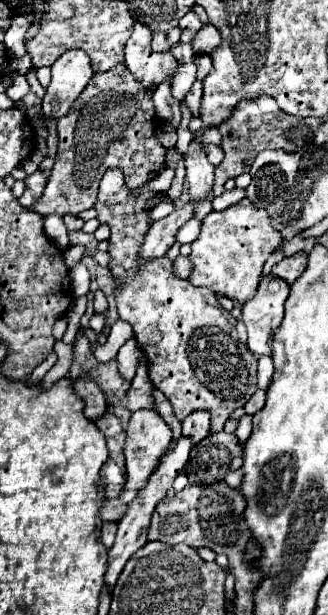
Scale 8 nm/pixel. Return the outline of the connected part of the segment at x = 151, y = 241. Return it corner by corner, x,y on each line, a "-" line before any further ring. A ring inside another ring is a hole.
186,203
182,209
176,209
168,217
164,217
160,221
154,221
150,231
146,233
140,263
146,263
146,261
156,259
156,257
164,257
166,251
174,245
178,229
186,221
190,221
192,217
194,217
194,207
190,207
190,203

